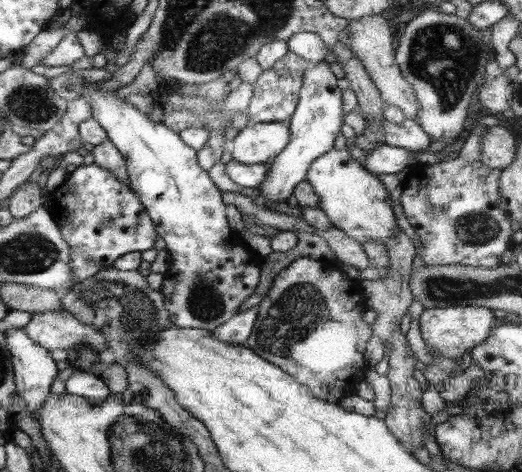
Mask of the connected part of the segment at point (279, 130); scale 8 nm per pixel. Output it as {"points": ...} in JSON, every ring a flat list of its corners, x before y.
{"points":[[288,122,254,123,239,131,229,150,232,159,243,165,269,164,287,147,289,140]]}

